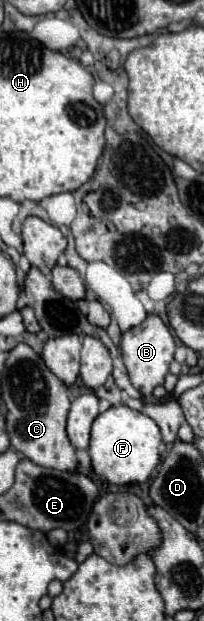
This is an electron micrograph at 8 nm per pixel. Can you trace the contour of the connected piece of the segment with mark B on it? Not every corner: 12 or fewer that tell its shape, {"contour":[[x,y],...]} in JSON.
{"contour":[[158,316],[122,334],[130,382],[152,396],[176,350]]}

